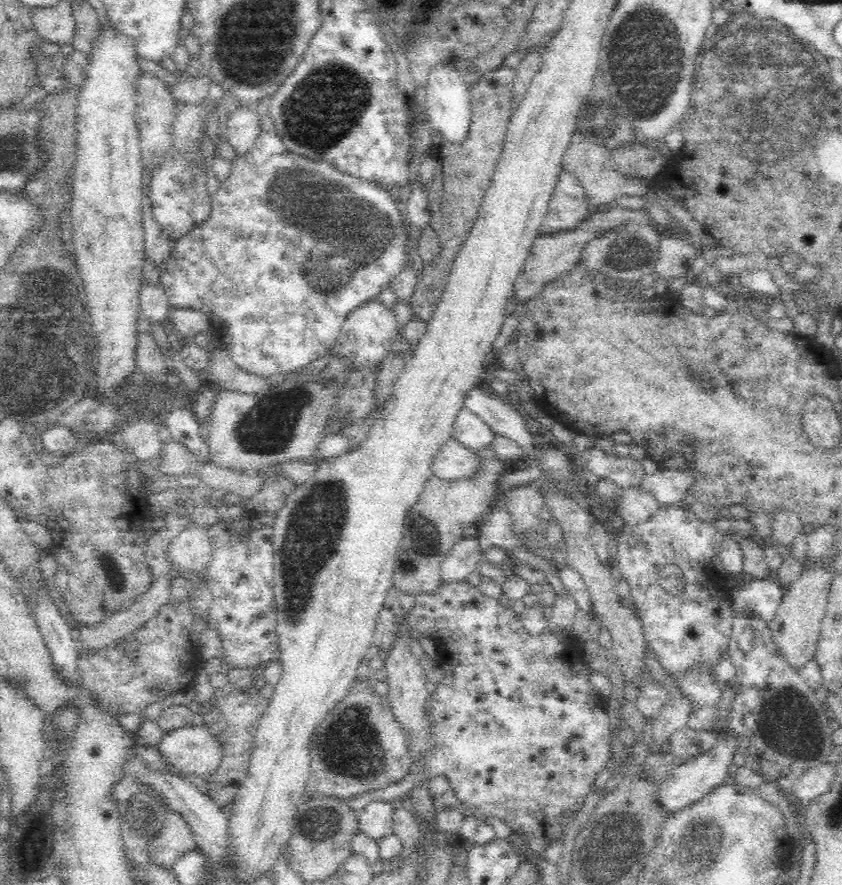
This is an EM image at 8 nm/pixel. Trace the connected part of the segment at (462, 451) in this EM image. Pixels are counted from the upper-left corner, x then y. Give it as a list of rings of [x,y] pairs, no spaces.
[[[452,438],[445,441],[430,460],[430,472],[438,478],[448,480],[470,474],[472,468],[474,461],[471,450]]]

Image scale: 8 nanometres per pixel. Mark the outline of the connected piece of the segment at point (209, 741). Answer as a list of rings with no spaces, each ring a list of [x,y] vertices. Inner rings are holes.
[[[191,724],[189,727],[164,731],[160,740],[153,746],[161,754],[166,763],[176,772],[183,775],[195,773],[203,776],[214,770],[220,762],[220,745],[203,725]]]

